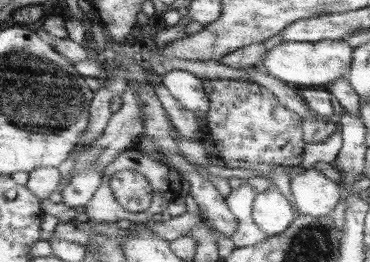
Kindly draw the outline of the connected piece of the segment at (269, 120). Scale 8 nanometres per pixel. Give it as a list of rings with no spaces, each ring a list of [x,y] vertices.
[[[201,80],[207,94],[205,134],[211,138],[215,156],[225,168],[249,169],[255,177],[270,182],[270,172],[276,167],[289,167],[289,179],[301,174],[304,146],[301,118],[285,109],[270,91],[249,81]]]

